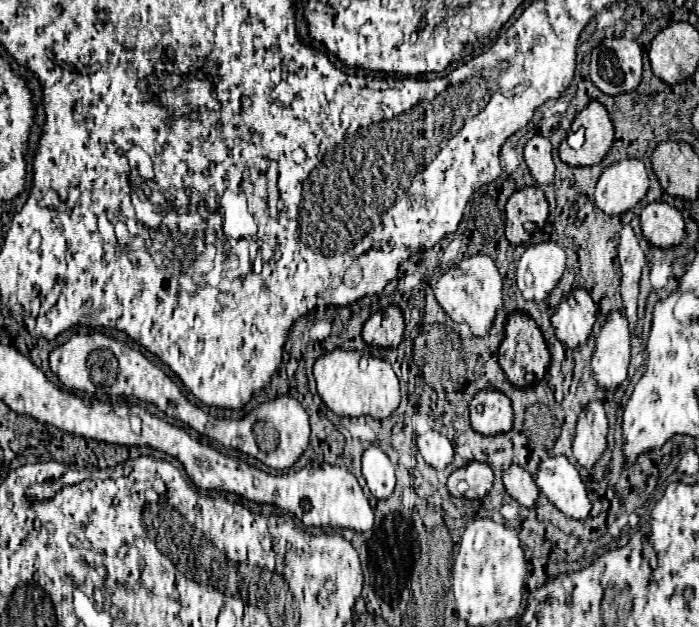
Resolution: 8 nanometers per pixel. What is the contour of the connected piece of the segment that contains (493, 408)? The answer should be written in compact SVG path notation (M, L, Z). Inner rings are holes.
M495 389L479 391L469 403L469 411L471 411L471 427L481 435L505 433L513 425L511 401L501 391ZM477 405L483 405L481 413L477 413L475 409Z

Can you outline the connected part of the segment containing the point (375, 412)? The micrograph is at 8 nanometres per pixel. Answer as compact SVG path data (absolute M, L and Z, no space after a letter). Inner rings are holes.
M333 349L331 353L317 357L313 365L313 375L317 381L319 397L335 415L347 415L347 417L371 415L373 419L385 419L397 409L401 399L399 379L393 367L387 361L371 357L365 351Z

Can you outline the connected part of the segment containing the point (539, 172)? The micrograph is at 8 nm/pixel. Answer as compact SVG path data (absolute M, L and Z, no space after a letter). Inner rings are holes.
M535 135L533 139L527 141L525 151L523 151L525 163L531 171L531 177L537 183L551 183L553 181L553 173L555 173L555 165L553 165L553 157L551 157L551 143L549 139Z

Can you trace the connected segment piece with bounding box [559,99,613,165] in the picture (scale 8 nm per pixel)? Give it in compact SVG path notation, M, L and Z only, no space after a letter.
M595 99L589 101L589 105L573 119L573 127L579 127L579 125L583 125L587 129L585 131L585 143L583 143L583 147L581 149L571 149L567 143L561 143L559 157L567 165L595 165L595 163L599 163L605 157L605 153L613 145L613 125L609 121L609 115L607 115L605 107L599 101L595 101Z

